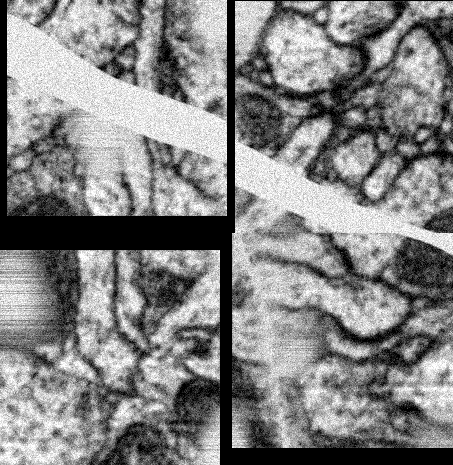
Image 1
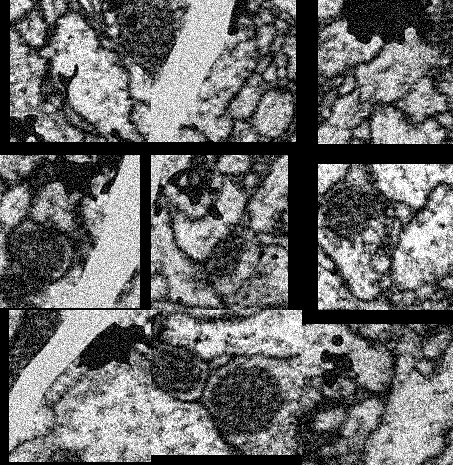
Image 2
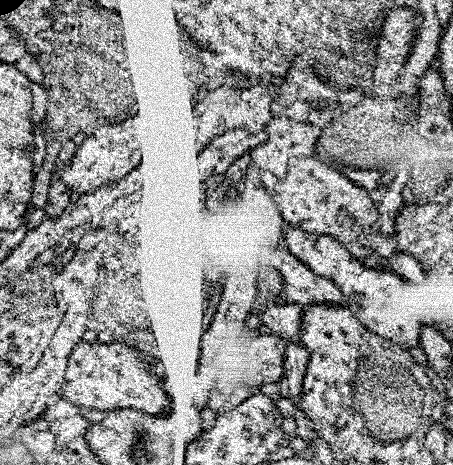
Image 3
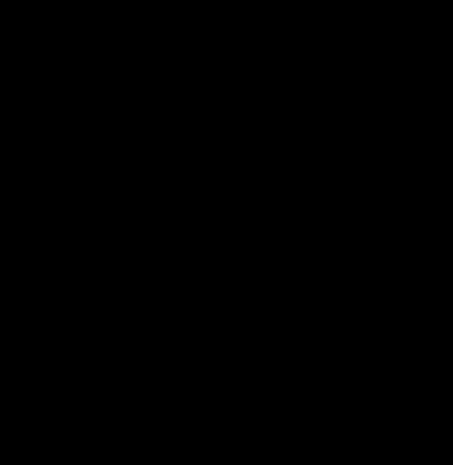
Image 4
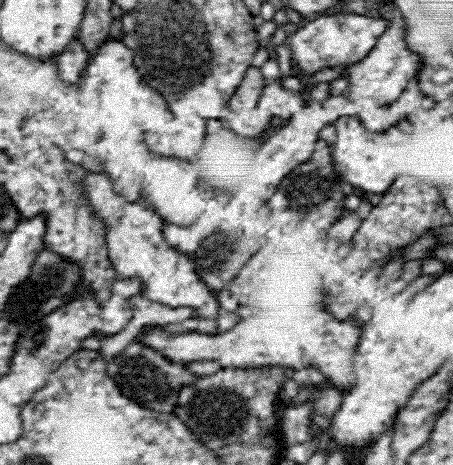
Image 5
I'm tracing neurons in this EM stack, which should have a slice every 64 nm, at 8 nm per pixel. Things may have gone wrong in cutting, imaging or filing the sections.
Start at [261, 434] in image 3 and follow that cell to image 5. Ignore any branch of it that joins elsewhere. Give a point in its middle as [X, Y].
[343, 40]

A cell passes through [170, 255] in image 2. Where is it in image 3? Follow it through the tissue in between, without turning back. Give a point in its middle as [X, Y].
[313, 197]

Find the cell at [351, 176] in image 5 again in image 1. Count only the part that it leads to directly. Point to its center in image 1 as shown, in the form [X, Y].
[300, 63]

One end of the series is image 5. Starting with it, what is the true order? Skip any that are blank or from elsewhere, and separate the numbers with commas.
5, 2, 3, 1

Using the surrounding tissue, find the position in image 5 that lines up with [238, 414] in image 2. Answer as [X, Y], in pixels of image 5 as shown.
[212, 426]

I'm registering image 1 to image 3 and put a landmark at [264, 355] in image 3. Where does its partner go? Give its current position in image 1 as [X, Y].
[352, 159]

